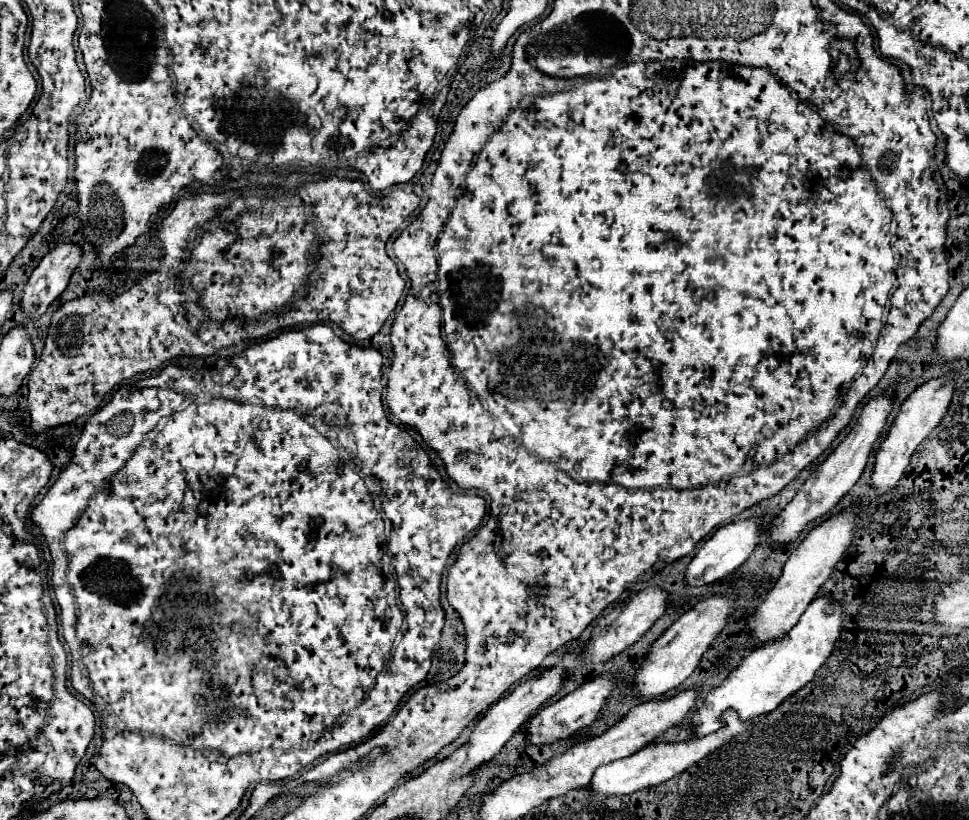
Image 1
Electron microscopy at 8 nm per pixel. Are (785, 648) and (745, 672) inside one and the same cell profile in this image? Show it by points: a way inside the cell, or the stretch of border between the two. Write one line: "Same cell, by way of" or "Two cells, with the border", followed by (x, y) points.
Same cell, by way of (761, 674)

